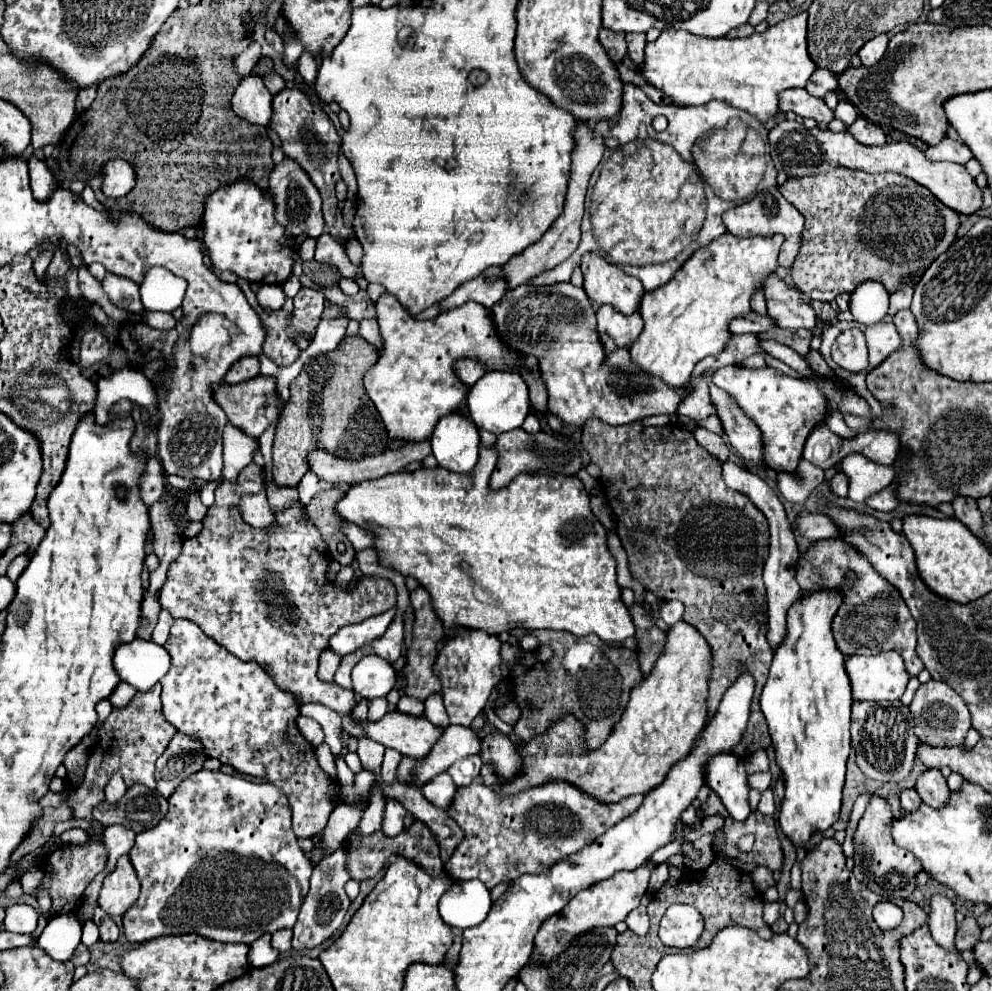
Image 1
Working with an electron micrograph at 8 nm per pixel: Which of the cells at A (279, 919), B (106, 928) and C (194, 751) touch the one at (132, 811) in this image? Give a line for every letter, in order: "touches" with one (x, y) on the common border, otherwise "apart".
A: touches (166, 811)
B: apart
C: touches (161, 794)

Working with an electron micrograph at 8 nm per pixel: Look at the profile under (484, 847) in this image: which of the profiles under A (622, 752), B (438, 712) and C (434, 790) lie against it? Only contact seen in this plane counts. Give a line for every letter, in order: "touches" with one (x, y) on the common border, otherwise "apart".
A: touches (570, 784)
B: apart
C: touches (452, 798)

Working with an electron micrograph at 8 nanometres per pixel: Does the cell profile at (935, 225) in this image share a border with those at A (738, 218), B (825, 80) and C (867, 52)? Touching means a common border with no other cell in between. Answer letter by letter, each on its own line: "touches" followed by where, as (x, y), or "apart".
A: touches (800, 214)
B: apart
C: apart

